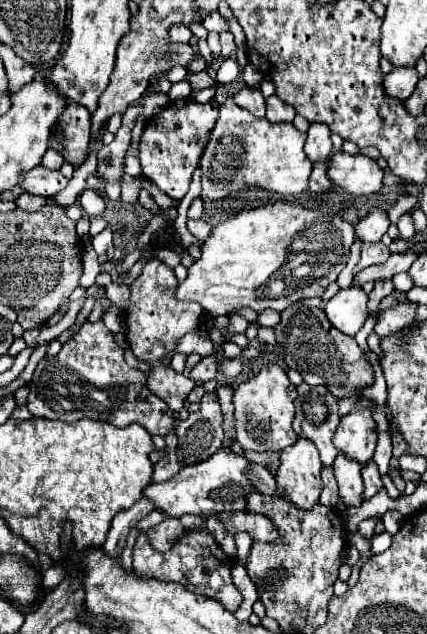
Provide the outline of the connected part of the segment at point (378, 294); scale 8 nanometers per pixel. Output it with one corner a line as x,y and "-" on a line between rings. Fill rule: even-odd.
383,280
383,282
377,282
375,284
375,288
373,288
373,292
369,294
369,304
367,304
367,308
369,308
369,316
379,316
379,312
381,312
381,308
379,308
379,302
385,298
385,296
389,296
393,292
393,284
391,284
391,280

